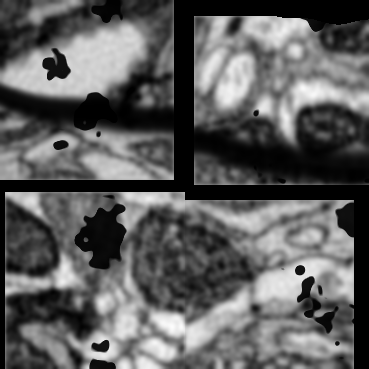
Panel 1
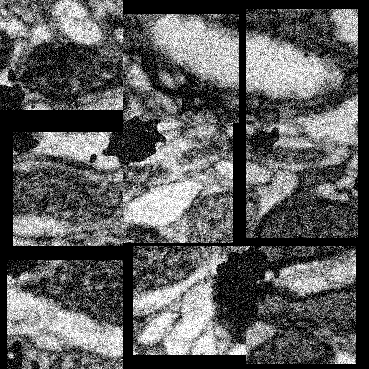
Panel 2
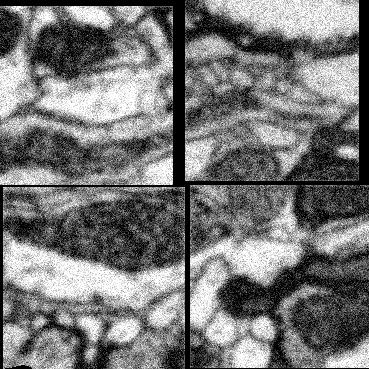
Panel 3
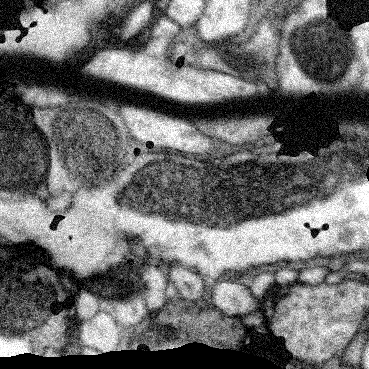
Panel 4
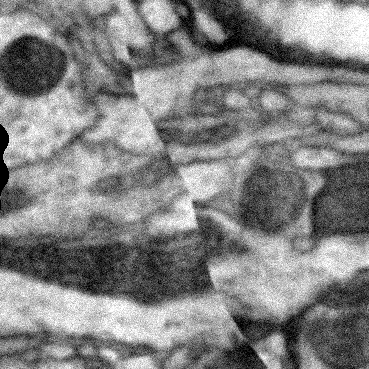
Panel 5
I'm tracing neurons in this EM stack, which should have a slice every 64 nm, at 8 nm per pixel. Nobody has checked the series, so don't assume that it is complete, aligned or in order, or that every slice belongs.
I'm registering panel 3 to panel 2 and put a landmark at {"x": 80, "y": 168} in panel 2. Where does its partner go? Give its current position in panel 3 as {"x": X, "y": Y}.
{"x": 73, "y": 123}

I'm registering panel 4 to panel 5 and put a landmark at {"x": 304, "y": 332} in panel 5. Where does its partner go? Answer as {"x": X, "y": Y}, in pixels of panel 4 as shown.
{"x": 57, "y": 295}

